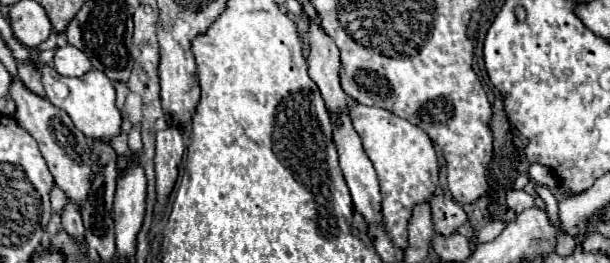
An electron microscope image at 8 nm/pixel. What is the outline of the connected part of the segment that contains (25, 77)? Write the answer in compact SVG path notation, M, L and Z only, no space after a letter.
M18 65L18 79L22 81L22 85L26 89L30 89L34 95L44 97L44 85L42 85L42 77L38 77L36 69L30 69L30 65Z

